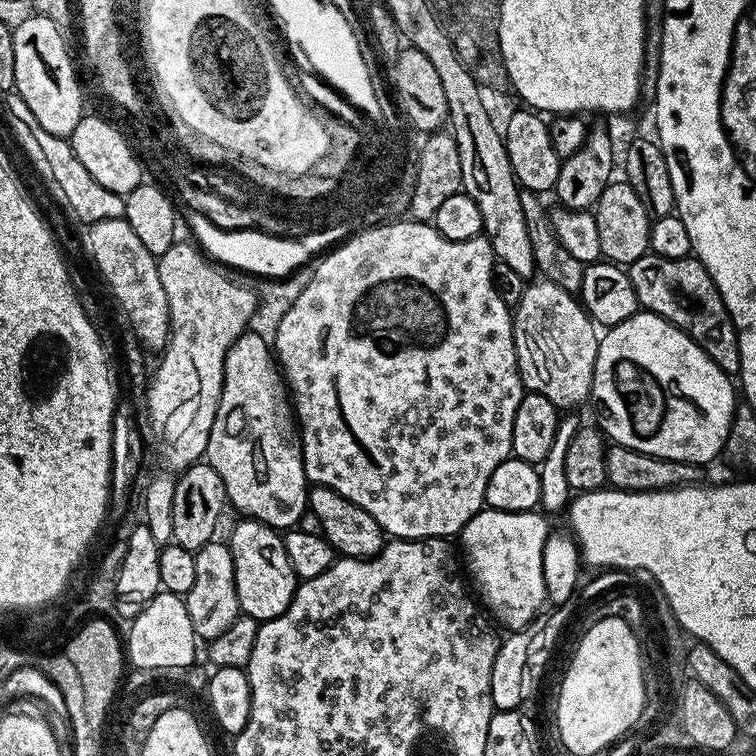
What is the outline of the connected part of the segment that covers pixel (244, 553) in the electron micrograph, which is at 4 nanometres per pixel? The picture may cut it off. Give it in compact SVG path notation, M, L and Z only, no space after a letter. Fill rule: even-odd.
M240 518L237 521L232 528L230 547L234 562L234 586L238 594L241 613L261 622L273 620L288 609L298 587L298 577L294 574L294 566L290 566L290 558L286 554L283 535L277 529L271 528L270 525L263 524L261 520Z

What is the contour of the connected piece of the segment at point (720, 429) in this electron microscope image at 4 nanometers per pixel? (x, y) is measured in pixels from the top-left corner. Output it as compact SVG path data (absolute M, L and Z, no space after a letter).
M637 310L630 318L626 318L626 322L611 325L605 332L608 333L603 333L600 336L598 354L594 362L594 378L592 379L590 397L591 403L596 403L596 412L600 415L600 422L598 421L600 432L612 444L621 444L630 450L638 450L642 454L650 454L667 460L681 460L687 464L707 466L715 456L719 457L724 451L724 443L728 437L728 431L732 425L732 416L736 412L738 403L738 392L729 376L681 328L675 328L669 320L664 320L653 312Z

